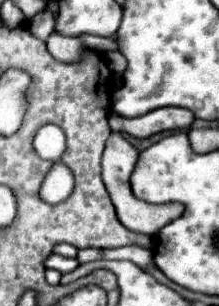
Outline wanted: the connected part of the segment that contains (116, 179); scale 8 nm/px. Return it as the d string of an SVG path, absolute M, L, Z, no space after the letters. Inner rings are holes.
M111 133L105 153L103 153L103 183L111 195L111 201L115 205L117 217L123 225L127 225L127 229L137 231L137 233L147 233L147 235L155 235L159 231L159 227L167 225L169 221L173 221L175 217L179 217L183 213L183 205L181 203L167 203L167 205L151 205L145 201L139 201L133 191L131 191L131 173L133 167L139 159L139 151L121 137L121 133Z

